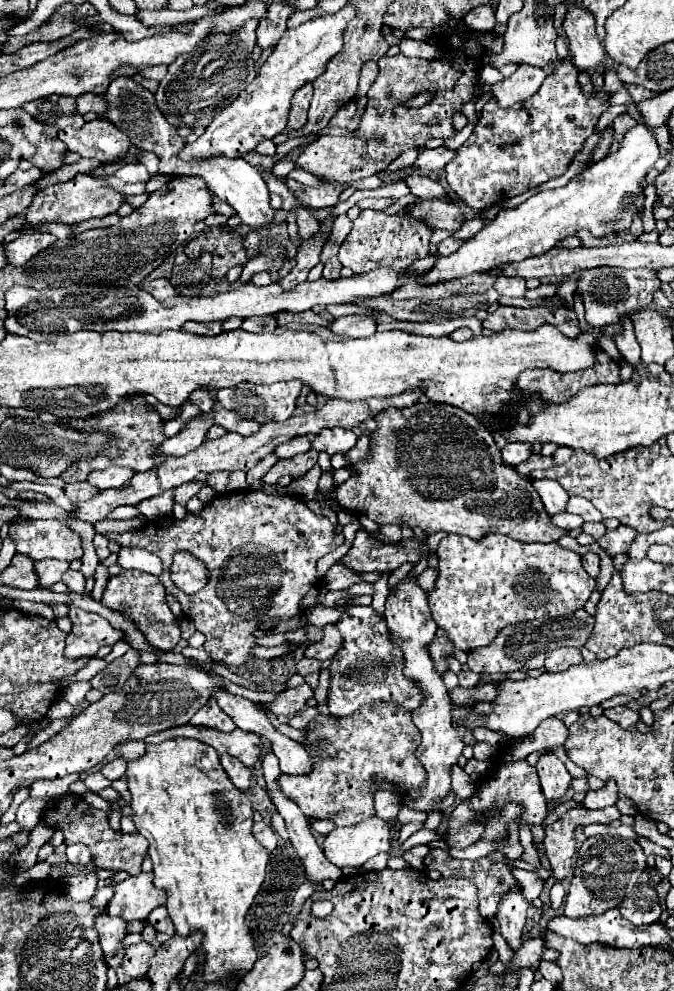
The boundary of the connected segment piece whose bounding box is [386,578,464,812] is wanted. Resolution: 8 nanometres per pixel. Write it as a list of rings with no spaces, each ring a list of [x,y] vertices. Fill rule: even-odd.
[[[406,578],[406,580],[398,582],[396,592],[388,596],[388,600],[386,600],[386,622],[388,622],[390,642],[396,648],[400,648],[402,656],[404,656],[402,674],[416,688],[420,688],[426,694],[422,706],[412,712],[412,722],[416,724],[416,728],[422,734],[422,744],[418,746],[416,756],[428,772],[428,784],[422,790],[408,792],[404,802],[414,810],[428,812],[436,800],[444,798],[450,792],[450,766],[458,762],[462,748],[464,748],[464,742],[452,726],[452,702],[450,702],[446,686],[442,682],[442,676],[438,674],[436,664],[434,664],[432,656],[428,654],[428,644],[434,640],[436,622],[432,620],[426,592],[416,584],[414,578]]]

